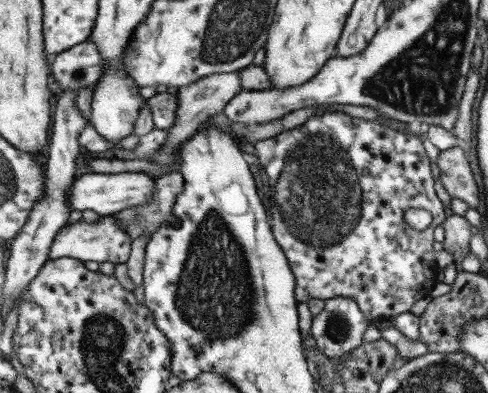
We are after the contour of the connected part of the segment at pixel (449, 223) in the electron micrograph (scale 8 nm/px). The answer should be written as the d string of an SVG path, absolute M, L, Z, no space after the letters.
M452 213L446 216L442 227L442 249L451 253L453 263L459 264L470 253L471 226L463 216Z

